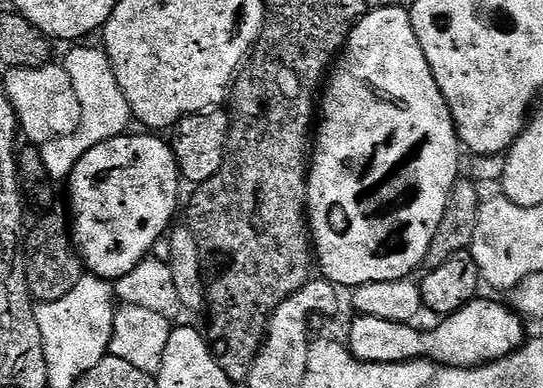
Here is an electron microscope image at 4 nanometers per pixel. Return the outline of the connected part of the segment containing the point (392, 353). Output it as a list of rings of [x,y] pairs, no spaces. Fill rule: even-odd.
[[[476,298],[438,321],[432,332],[418,332],[411,324],[356,315],[345,343],[358,360],[374,364],[404,364],[407,360],[430,360],[436,366],[476,368],[492,364],[515,352],[524,343],[524,321],[506,303]]]

